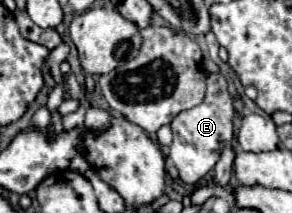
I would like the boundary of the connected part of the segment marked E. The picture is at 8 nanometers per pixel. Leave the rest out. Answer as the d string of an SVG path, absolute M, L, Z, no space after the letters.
M211 73L207 75L207 95L205 101L189 111L179 113L173 121L171 121L171 129L175 135L181 137L181 141L187 143L185 151L173 151L181 155L181 163L175 163L175 167L179 169L179 177L181 181L195 185L199 183L207 171L211 171L219 159L219 151L223 145L229 145L233 139L233 101L231 95L227 91L227 81L221 73Z

